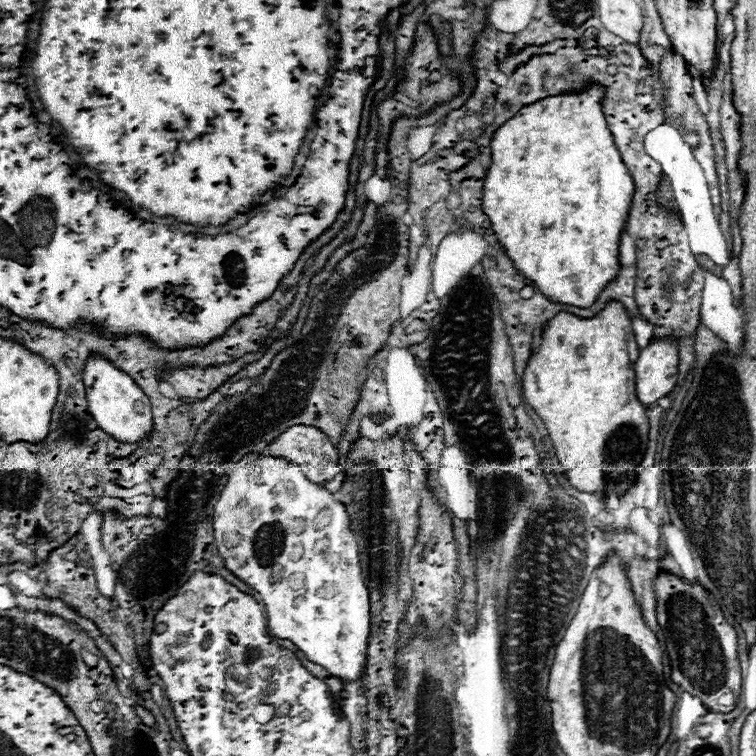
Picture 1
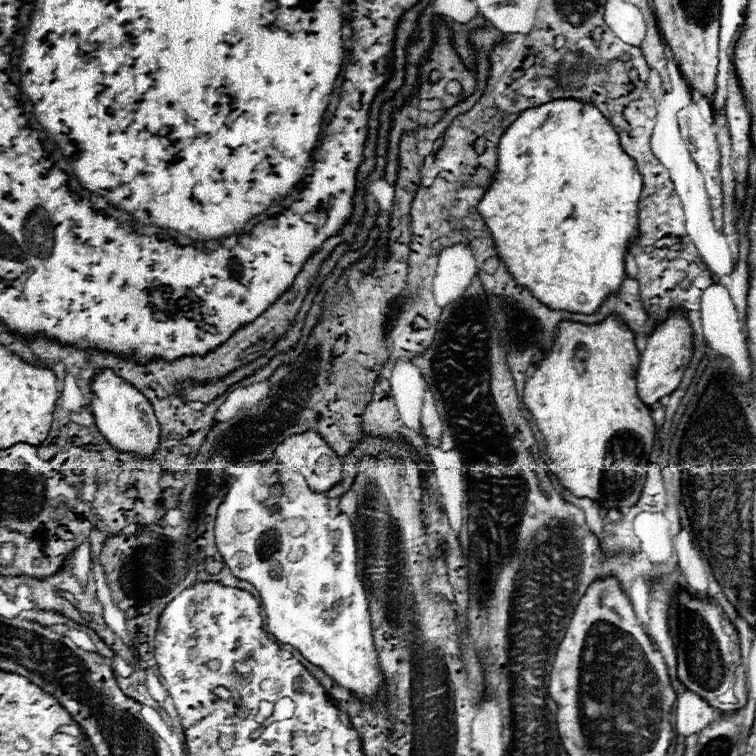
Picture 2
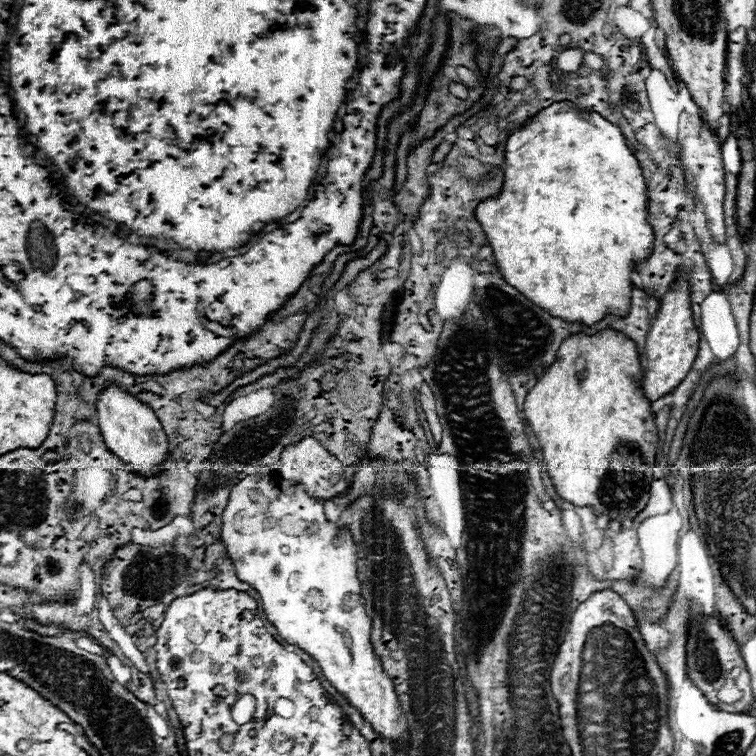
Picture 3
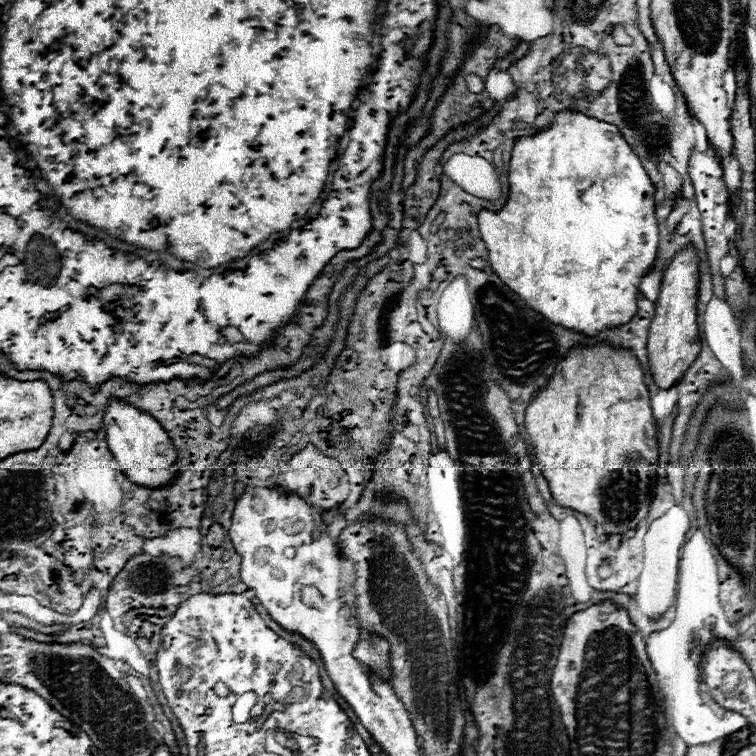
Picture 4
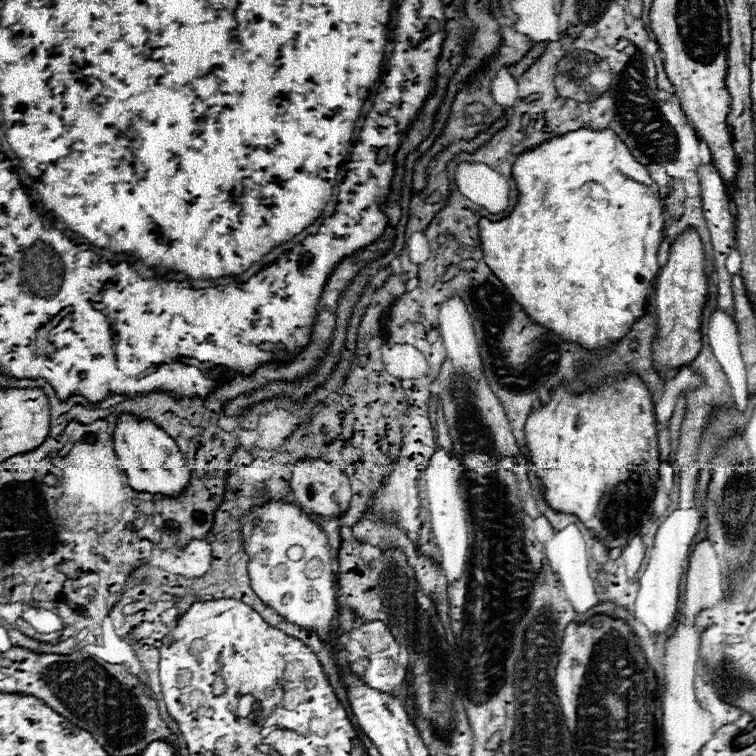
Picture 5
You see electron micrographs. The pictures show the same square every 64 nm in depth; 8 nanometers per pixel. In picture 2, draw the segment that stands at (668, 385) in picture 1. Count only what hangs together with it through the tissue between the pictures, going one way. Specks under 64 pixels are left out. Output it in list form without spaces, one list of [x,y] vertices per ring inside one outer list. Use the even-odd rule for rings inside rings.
[[[680,312],[670,314],[670,318],[662,326],[652,330],[648,344],[640,356],[640,364],[636,370],[636,386],[638,386],[640,400],[650,406],[658,402],[662,396],[672,394],[680,386],[690,356],[692,356],[692,328]]]

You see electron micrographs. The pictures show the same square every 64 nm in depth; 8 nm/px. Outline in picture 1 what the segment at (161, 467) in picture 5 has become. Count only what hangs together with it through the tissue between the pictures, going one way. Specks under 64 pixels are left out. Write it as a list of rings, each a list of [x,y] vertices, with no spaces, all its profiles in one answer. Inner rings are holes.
[[[92,354],[86,358],[86,366],[82,370],[82,382],[86,388],[88,408],[98,426],[114,436],[120,442],[138,442],[152,430],[152,410],[148,396],[142,388],[122,370],[118,370],[110,360]]]

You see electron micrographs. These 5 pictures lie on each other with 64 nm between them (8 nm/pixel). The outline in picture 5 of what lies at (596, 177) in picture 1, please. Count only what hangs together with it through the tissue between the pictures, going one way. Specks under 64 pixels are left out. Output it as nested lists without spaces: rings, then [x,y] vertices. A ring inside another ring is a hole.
[[[578,128],[578,130],[566,132],[566,134],[552,136],[536,148],[524,150],[522,154],[516,156],[516,162],[512,166],[512,178],[514,178],[516,190],[518,190],[518,200],[516,200],[516,206],[512,208],[512,212],[496,222],[492,222],[486,216],[480,218],[478,226],[480,226],[480,242],[482,242],[482,250],[484,250],[484,262],[502,280],[502,284],[510,290],[514,300],[518,300],[518,304],[522,304],[522,308],[530,314],[532,320],[540,322],[542,326],[550,328],[556,334],[562,334],[562,338],[574,340],[588,350],[604,348],[612,340],[620,340],[630,330],[630,326],[644,314],[644,304],[648,302],[646,290],[658,270],[658,250],[662,244],[662,228],[664,228],[658,184],[654,184],[648,170],[640,162],[636,162],[636,158],[630,154],[628,146],[610,128],[604,128],[604,130]]]

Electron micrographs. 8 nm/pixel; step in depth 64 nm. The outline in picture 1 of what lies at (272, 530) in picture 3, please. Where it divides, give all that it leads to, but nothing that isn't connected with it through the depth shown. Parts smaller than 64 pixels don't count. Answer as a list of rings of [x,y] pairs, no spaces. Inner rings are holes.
[[[248,454],[226,470],[228,482],[214,506],[214,534],[226,568],[252,586],[266,608],[268,630],[292,640],[308,660],[324,666],[332,676],[356,678],[364,668],[370,634],[370,598],[358,560],[356,536],[346,508],[332,494],[310,482],[298,466],[282,458]]]

